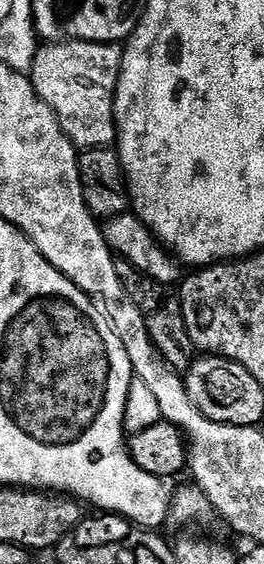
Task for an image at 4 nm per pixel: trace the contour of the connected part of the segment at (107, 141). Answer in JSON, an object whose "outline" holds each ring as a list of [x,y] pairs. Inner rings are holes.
{"outline":[[[56,42],[35,51],[29,77],[35,94],[55,113],[64,136],[80,151],[101,150],[116,141],[115,86],[123,51],[106,42]]]}

